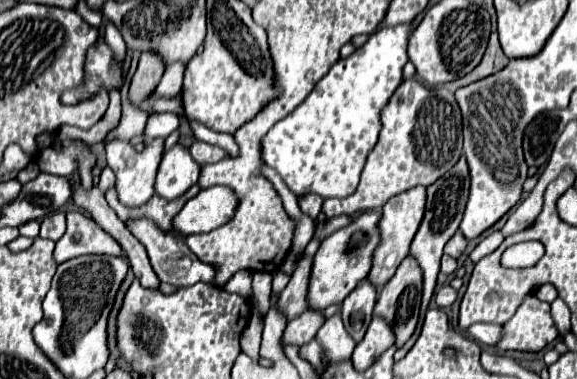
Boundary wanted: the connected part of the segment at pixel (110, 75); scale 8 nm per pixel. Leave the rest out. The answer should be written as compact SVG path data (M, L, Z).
M103 37L97 39L93 47L89 47L85 57L85 79L81 87L73 87L61 95L63 105L77 105L85 99L91 99L97 95L97 91L105 89L107 93L111 89L123 87L123 67L115 59L111 47L105 43Z

